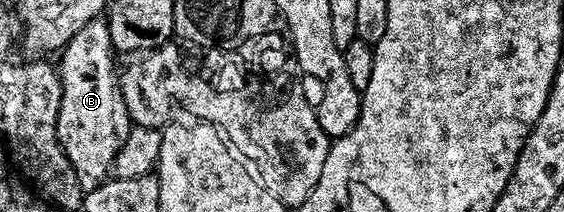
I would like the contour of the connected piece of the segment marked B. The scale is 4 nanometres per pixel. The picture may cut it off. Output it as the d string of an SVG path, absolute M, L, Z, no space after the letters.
M97 17L85 24L85 28L63 47L58 58L61 108L57 136L77 172L79 187L86 192L108 181L113 156L117 156L121 144L125 144L133 125L119 87L119 74L115 70L117 55L111 46L106 21Z

